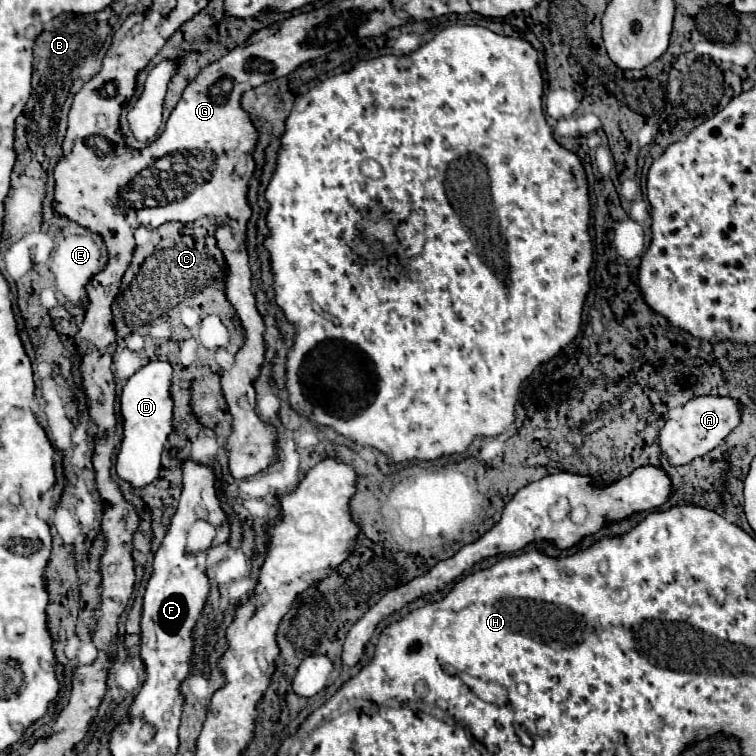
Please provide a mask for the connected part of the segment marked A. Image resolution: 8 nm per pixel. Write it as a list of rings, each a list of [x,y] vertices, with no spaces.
[[[697,396],[689,400],[685,406],[673,410],[669,420],[661,428],[661,452],[669,460],[669,464],[687,464],[697,456],[707,454],[717,444],[721,444],[741,422],[739,400],[731,396]]]

